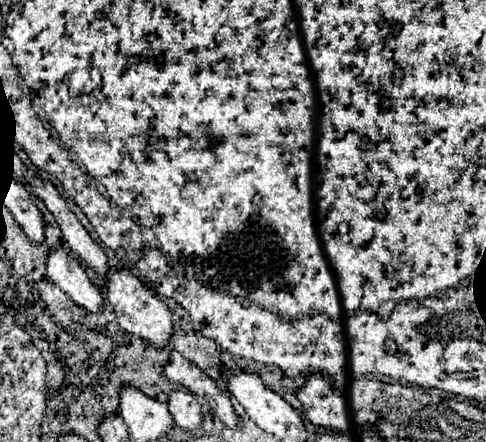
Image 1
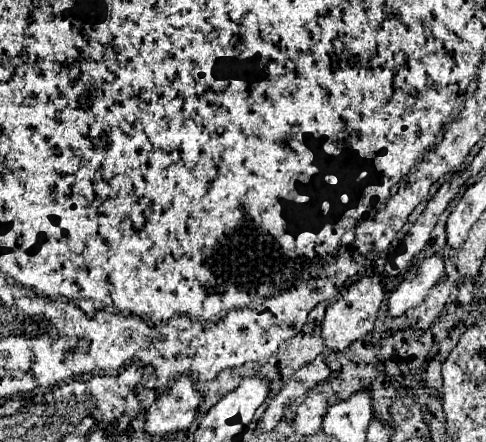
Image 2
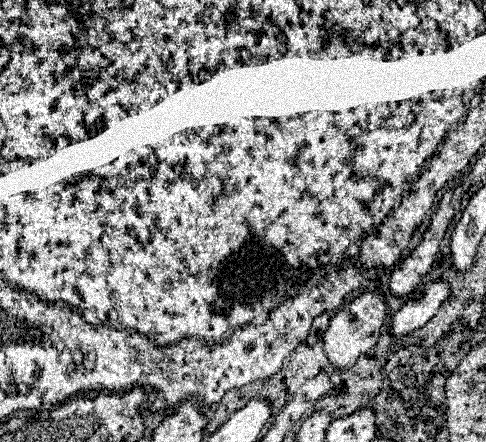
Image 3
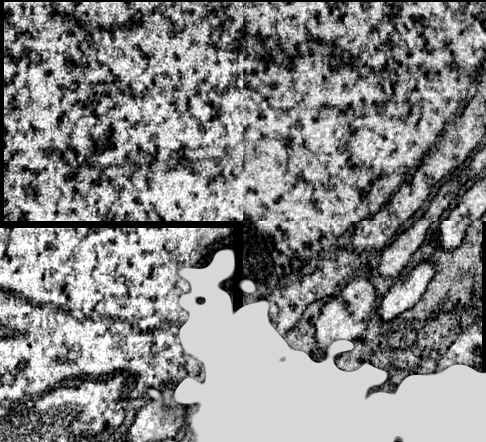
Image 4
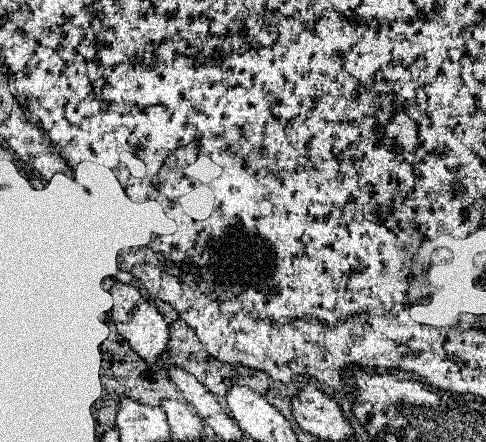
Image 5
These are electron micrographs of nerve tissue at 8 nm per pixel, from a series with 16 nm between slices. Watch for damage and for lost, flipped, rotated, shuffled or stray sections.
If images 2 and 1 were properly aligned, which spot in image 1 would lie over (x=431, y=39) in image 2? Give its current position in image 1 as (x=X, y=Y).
(x=65, y=37)

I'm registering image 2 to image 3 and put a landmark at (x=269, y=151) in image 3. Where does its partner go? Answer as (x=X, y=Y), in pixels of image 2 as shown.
(x=262, y=130)

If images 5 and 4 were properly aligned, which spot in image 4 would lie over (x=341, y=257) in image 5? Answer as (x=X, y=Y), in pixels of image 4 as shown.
(x=133, y=263)

